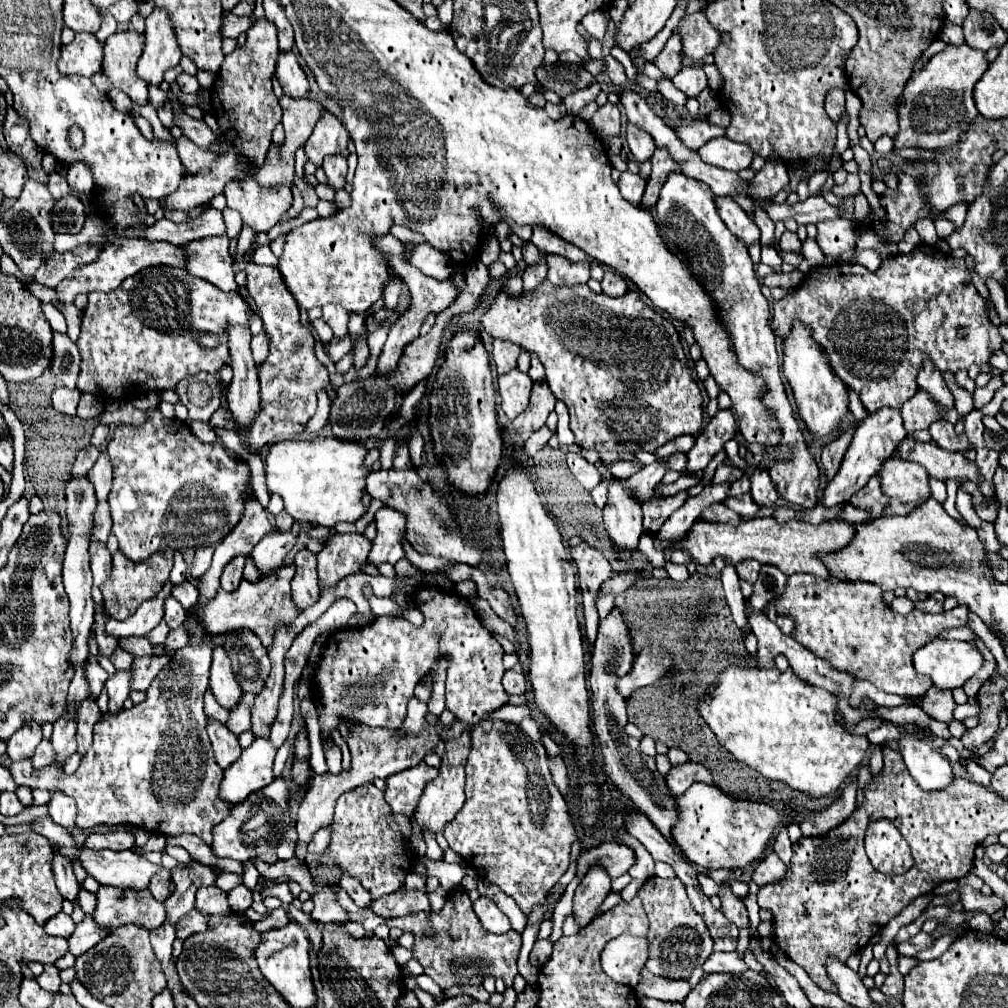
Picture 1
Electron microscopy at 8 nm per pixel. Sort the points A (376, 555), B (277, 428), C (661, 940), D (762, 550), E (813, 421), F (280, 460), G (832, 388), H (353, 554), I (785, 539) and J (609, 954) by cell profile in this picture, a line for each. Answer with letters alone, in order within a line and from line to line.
A
B
C
D I
E G
F
H
J

